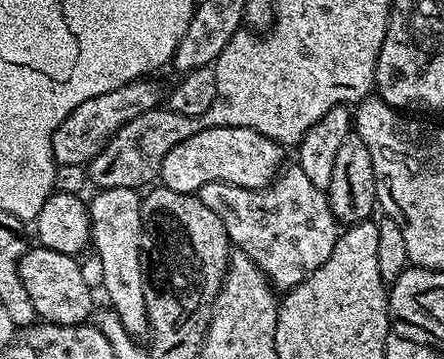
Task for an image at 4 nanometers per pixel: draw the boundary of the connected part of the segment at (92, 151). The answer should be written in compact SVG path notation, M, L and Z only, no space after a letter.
M153 79L129 81L123 87L115 87L115 91L107 91L107 95L95 95L95 99L87 99L87 103L79 103L53 136L53 160L57 165L84 165L88 166L99 151L123 127L123 123L131 123L143 111L151 111L158 108L163 101L163 89L153 82Z

